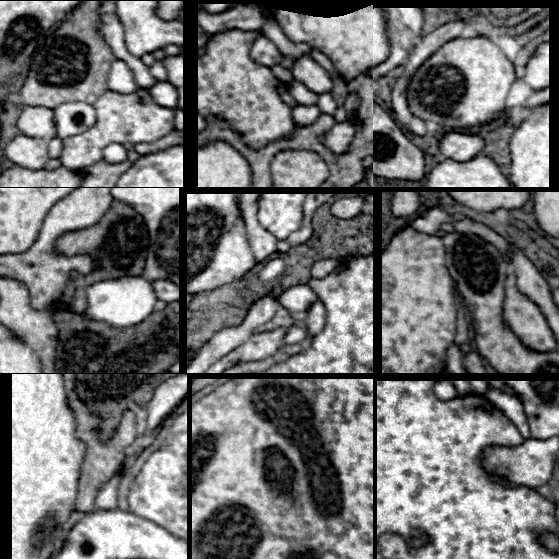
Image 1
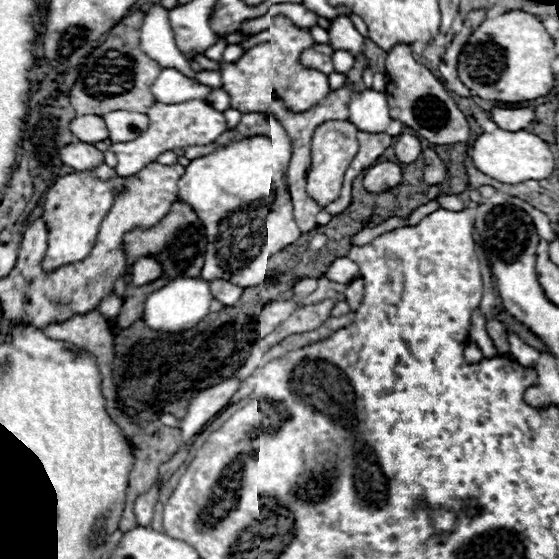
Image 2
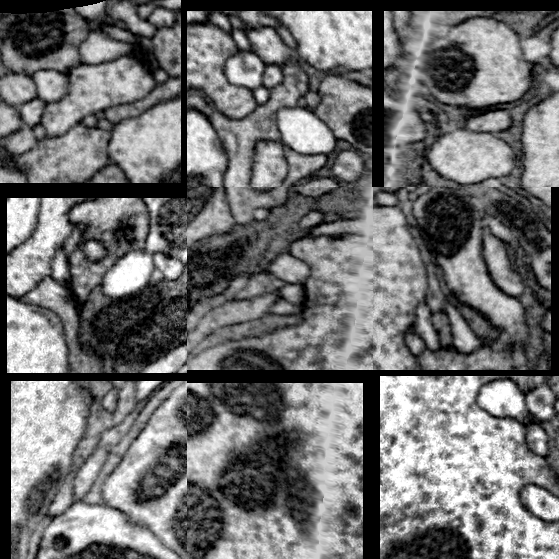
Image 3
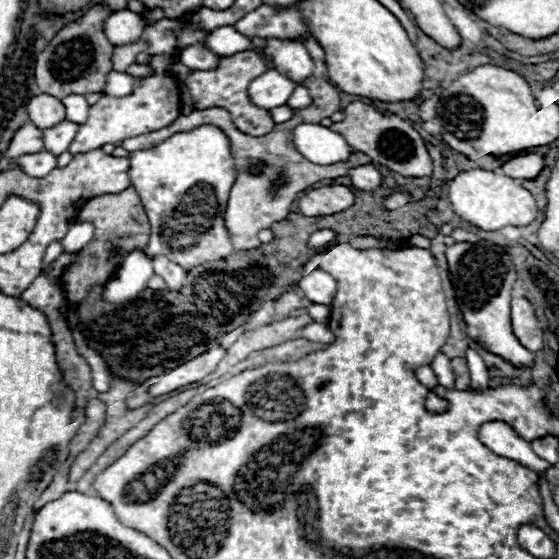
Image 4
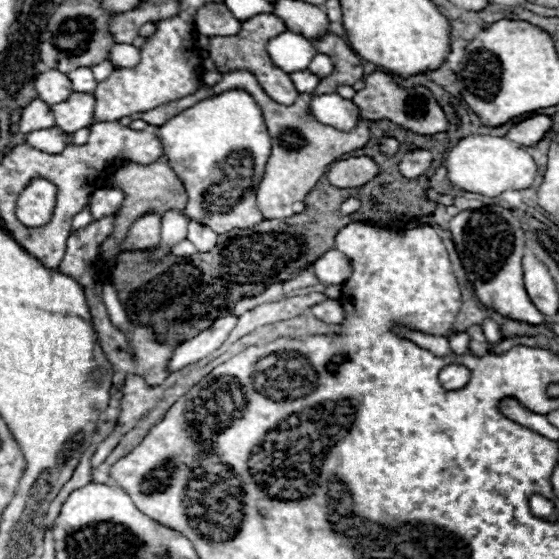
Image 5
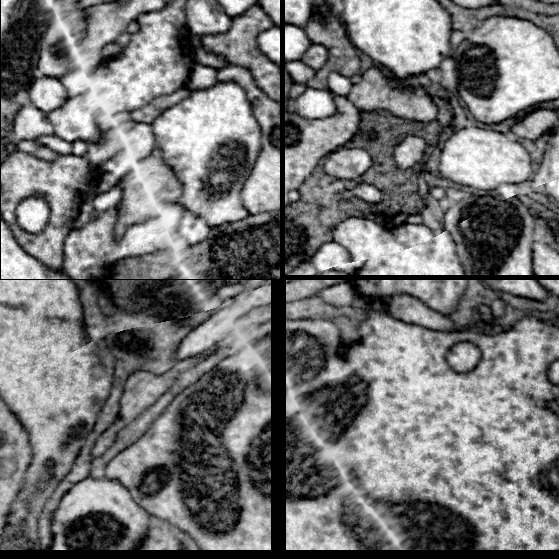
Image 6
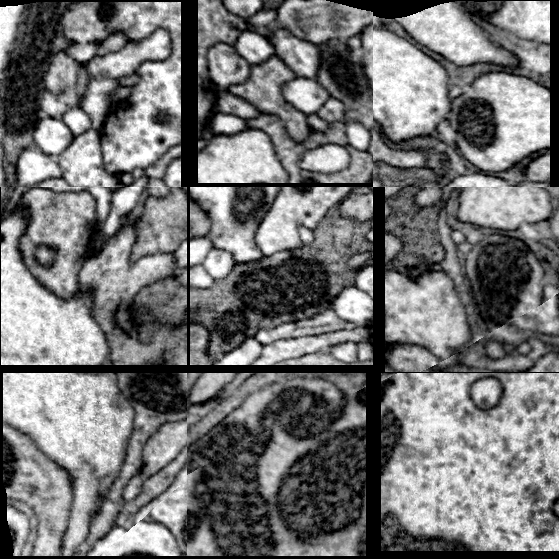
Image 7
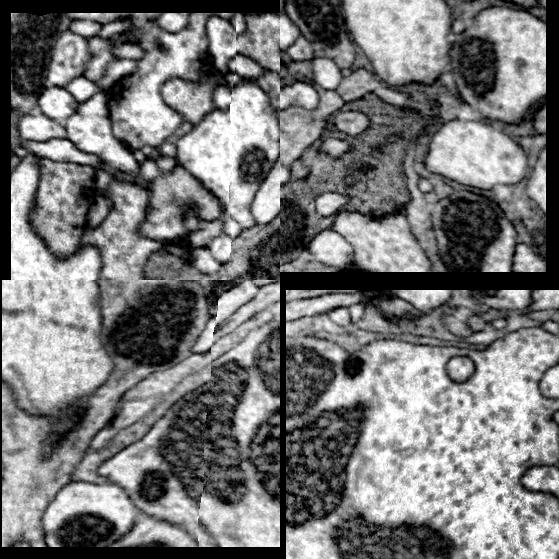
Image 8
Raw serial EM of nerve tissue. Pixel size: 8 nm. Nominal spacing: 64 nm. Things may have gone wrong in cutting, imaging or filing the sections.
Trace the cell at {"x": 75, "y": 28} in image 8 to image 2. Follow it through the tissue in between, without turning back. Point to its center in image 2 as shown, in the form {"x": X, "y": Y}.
{"x": 157, "y": 38}

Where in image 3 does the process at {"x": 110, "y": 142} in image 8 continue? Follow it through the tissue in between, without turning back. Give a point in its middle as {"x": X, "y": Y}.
{"x": 31, "y": 114}

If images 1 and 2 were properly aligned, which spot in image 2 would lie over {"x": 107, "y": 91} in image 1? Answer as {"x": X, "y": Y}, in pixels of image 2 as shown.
{"x": 160, "y": 100}

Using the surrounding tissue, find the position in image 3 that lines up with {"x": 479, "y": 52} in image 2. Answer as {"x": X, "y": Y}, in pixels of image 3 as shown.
{"x": 442, "y": 56}

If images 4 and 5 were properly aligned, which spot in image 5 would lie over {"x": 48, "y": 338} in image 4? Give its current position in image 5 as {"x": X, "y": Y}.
{"x": 82, "y": 315}

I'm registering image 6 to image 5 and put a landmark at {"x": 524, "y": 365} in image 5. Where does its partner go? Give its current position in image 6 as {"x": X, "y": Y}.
{"x": 533, "y": 347}

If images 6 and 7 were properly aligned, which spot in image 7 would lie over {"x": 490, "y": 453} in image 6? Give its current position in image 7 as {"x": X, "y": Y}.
{"x": 509, "y": 492}

